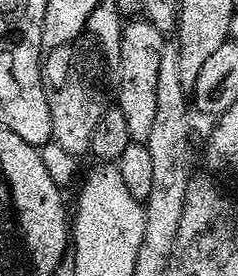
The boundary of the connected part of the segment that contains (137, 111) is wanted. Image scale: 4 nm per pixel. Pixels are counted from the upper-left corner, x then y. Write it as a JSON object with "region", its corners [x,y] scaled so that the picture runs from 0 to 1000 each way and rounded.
{"region":[[[567,62],[517,83],[492,380],[508,409],[525,409],[525,457],[542,464],[542,496],[559,518],[613,518],[643,457],[643,420],[660,395],[660,250],[676,250],[689,152],[689,116],[618,69]]]}

